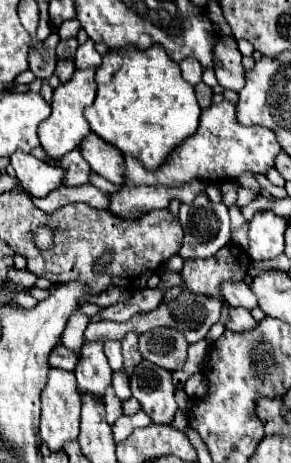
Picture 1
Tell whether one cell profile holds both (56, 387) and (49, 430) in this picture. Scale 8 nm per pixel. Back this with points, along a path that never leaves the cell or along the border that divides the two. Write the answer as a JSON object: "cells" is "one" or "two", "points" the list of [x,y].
{"cells":"one","points":[[44,429]]}

